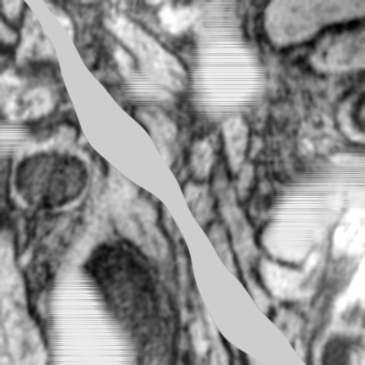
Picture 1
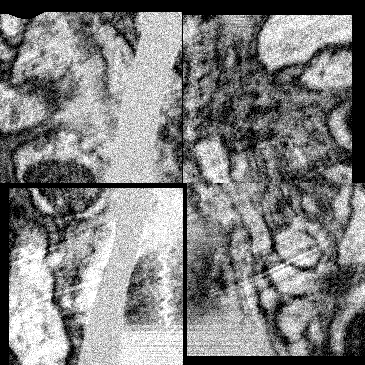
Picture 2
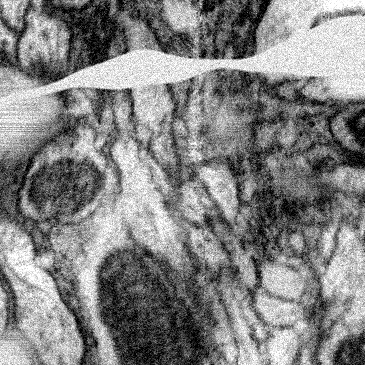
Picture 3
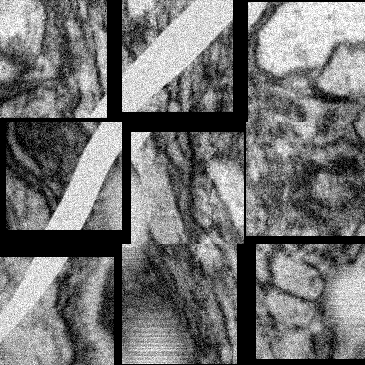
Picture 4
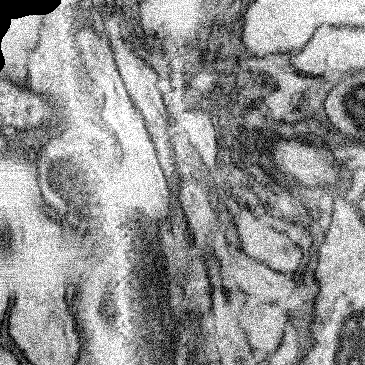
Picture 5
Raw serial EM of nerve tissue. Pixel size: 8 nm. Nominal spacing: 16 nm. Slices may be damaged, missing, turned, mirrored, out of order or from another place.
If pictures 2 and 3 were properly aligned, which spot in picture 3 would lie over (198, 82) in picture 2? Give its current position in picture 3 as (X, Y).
(200, 91)

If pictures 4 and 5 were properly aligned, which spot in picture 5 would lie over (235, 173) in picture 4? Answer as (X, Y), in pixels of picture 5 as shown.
(204, 120)

